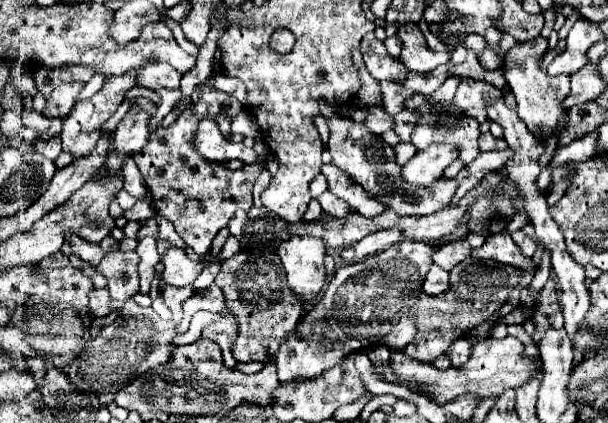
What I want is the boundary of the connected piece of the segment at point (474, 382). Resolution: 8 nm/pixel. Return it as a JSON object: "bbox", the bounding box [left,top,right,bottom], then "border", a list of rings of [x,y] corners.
{"bbox":[387,335,541,405],"border":[[[507,335],[505,339],[499,339],[499,341],[497,339],[485,339],[481,343],[475,343],[471,347],[469,361],[461,367],[449,365],[447,369],[437,369],[431,363],[411,359],[403,353],[393,353],[389,357],[387,367],[393,371],[397,383],[401,383],[401,385],[405,385],[405,387],[409,387],[417,393],[427,395],[437,405],[443,405],[443,403],[463,395],[463,393],[475,393],[479,397],[479,401],[485,401],[491,395],[499,397],[505,389],[517,389],[517,387],[525,385],[527,381],[531,381],[533,377],[541,375],[541,361],[527,357],[525,345],[511,335]]]}

